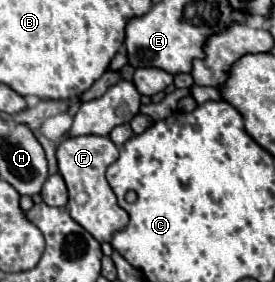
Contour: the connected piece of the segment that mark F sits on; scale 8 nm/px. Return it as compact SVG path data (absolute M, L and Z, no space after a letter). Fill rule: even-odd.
M82 135L82 137L66 137L56 151L60 175L66 181L70 201L68 209L76 223L80 223L96 241L110 243L114 233L122 231L128 225L128 213L118 207L114 191L106 181L106 169L118 159L118 147L110 141L110 137L98 135Z

